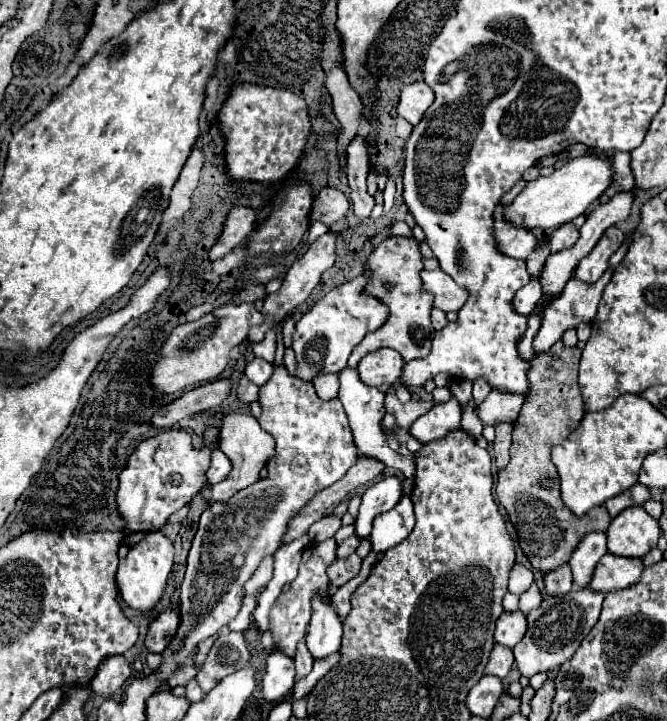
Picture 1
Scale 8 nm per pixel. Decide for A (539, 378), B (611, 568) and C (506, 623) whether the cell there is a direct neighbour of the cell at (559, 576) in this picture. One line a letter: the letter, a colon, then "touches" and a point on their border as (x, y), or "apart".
A: touches (555, 568)
B: apart
C: apart

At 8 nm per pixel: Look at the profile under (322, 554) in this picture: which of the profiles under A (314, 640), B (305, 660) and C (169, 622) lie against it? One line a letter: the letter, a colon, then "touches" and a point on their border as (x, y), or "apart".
A: touches (311, 612)
B: touches (296, 646)
C: apart

